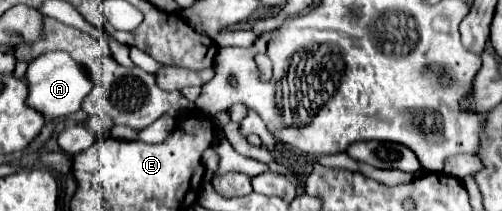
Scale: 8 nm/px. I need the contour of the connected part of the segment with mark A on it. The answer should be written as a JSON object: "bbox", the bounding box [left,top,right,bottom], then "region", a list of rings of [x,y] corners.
{"bbox":[25,51,91,119],"region":[[[49,51],[45,55],[39,55],[29,63],[25,77],[29,81],[29,107],[41,111],[51,119],[79,111],[83,99],[91,93],[91,79],[87,71],[83,71],[83,67],[79,67],[75,59],[71,59],[71,55],[67,55],[65,51]]]}

